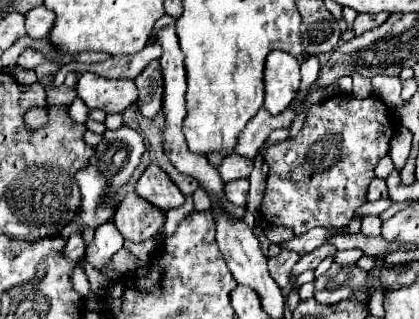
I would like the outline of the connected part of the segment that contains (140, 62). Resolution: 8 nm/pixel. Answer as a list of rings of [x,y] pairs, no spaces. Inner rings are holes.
[[[149,43],[143,51],[135,55],[119,55],[119,57],[109,57],[103,63],[84,64],[71,62],[63,66],[54,76],[53,85],[61,86],[64,83],[66,74],[69,72],[84,73],[93,71],[97,75],[109,77],[109,79],[135,79],[151,61],[161,57],[161,47]]]

